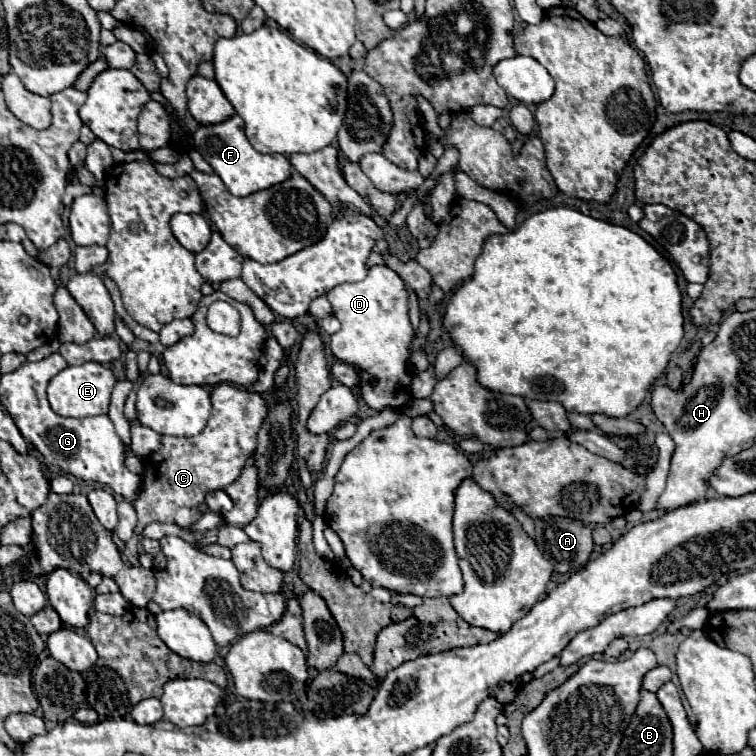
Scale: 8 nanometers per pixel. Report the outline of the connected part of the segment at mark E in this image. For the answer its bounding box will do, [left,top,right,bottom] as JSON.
[48,363,116,417]

